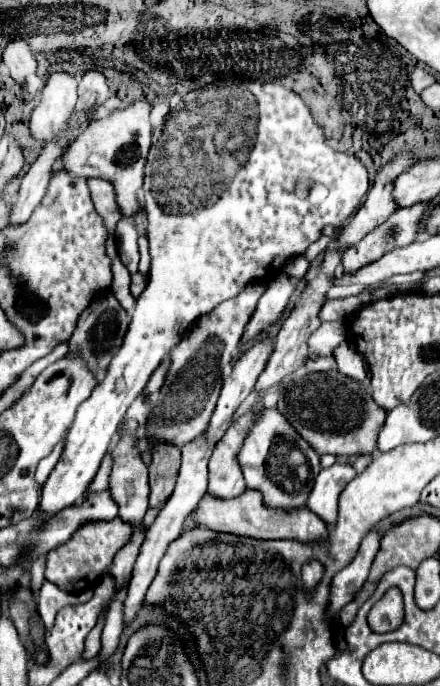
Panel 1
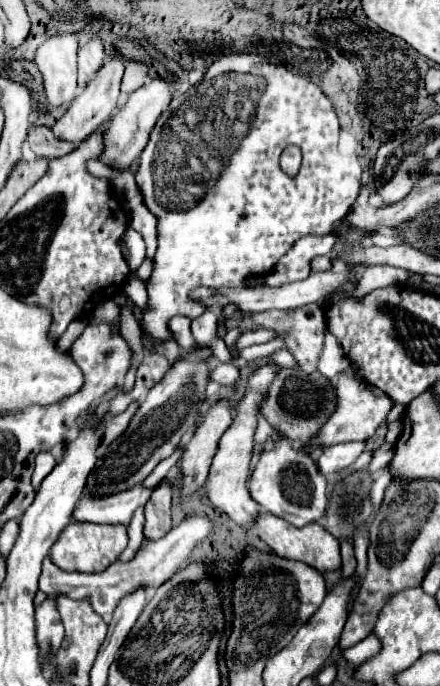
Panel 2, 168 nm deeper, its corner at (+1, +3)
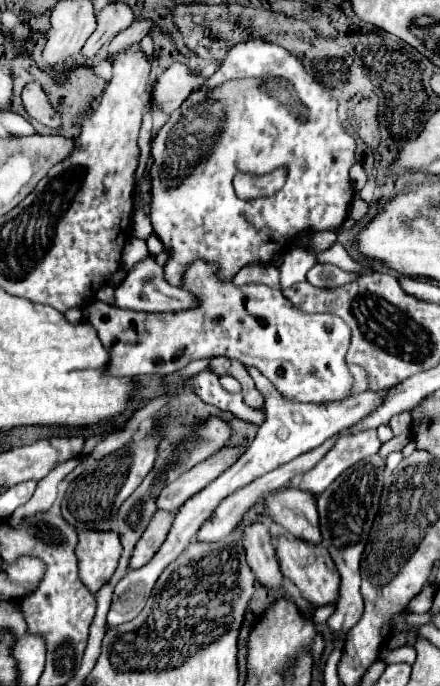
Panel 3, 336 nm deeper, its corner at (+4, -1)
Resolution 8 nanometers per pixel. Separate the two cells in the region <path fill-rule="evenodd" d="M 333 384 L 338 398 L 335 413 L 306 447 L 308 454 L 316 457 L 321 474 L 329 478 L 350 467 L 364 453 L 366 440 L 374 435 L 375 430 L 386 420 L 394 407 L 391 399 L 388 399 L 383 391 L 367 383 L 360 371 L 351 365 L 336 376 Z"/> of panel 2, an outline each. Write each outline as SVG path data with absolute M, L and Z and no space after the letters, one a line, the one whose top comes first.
M351 365L336 376L333 384L338 398L335 413L329 417L323 428L306 447L308 454L314 457L319 456L322 450L331 445L343 442L366 442L374 435L375 430L386 420L387 415L394 407L391 399L388 399L383 391L371 386L371 383L367 383L360 371Z
M343 442L331 445L316 457L319 471L326 477L333 477L338 471L350 467L364 453L366 442Z

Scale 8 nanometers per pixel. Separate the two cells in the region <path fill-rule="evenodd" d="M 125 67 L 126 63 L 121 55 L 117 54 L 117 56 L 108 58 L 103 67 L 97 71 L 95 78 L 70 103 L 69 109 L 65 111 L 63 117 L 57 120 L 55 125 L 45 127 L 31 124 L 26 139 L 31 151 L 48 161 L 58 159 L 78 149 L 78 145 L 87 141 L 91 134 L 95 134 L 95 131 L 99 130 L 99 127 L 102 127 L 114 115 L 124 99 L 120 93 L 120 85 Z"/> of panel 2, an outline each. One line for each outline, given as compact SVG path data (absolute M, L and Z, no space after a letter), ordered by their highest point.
M117 54L117 56L108 58L103 67L100 67L99 71L97 71L95 78L70 103L71 105L69 105L69 109L65 111L65 114L62 115L63 117L50 127L56 139L82 145L84 141L89 139L91 134L95 134L95 131L99 130L99 127L108 122L124 99L120 93L120 85L125 67L126 63L121 55Z
M30 125L26 141L39 157L48 161L64 157L78 149L78 143L61 141L54 137L50 127Z

